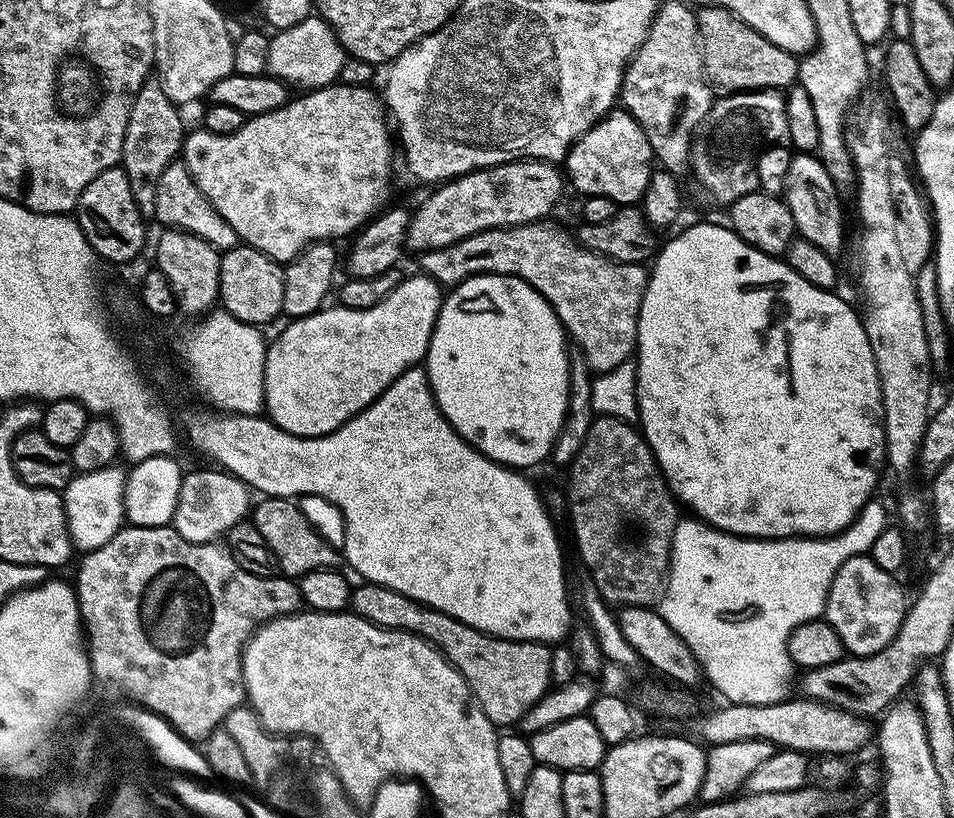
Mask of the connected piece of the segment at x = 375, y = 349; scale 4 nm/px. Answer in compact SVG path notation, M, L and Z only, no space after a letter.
M417 274L417 276L409 275L405 278L385 300L378 302L378 306L370 306L370 310L350 310L339 306L333 306L333 308L328 306L319 312L315 312L313 316L302 316L288 322L288 325L277 334L276 341L273 344L271 341L267 345L264 354L264 408L272 423L295 436L328 436L334 430L338 430L346 421L358 415L363 408L373 404L407 368L417 367L427 357L428 343L440 313L441 303L441 285L437 284L431 276Z

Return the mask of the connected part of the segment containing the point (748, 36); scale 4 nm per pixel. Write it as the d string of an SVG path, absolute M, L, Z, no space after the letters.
M701 8L696 12L696 26L700 37L700 54L706 54L704 75L717 89L726 88L722 90L729 93L759 89L784 90L797 79L798 60L795 55L774 46L752 28L742 26L724 8Z

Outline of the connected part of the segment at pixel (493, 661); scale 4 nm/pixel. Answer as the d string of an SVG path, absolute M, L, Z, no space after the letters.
M357 583L352 590L350 608L355 615L380 628L410 632L428 641L449 664L460 671L476 703L494 725L519 725L522 714L526 714L534 702L542 699L552 684L552 654L547 644L488 636L485 632L474 630L474 626L466 626L466 622L458 622L458 618L450 618L450 614L425 608L417 600L411 600L406 594L381 584Z

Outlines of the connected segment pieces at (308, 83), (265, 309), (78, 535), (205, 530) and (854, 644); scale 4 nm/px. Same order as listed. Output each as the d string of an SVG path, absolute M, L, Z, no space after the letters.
M316 14L294 26L279 29L268 41L267 71L293 89L300 88L296 90L315 90L337 83L344 60L346 53L335 32Z
M240 242L236 247L227 249L220 257L220 298L219 303L223 311L228 312L234 318L238 318L247 324L265 326L271 320L281 319L284 307L282 296L286 294L286 282L284 281L285 265L281 261L272 259L271 256L262 254L257 248L250 248Z
M116 466L96 469L93 472L73 475L72 481L67 488L63 489L64 513L68 519L68 534L72 537L72 543L81 553L92 552L98 546L106 546L114 534L125 527L126 517L124 514L124 482L126 476L119 472Z
M200 468L197 472L185 471L180 482L178 506L172 515L171 527L175 528L178 534L182 534L186 542L210 544L219 541L250 512L248 485L238 477L231 476L229 472L208 468Z
M868 554L850 558L836 571L824 604L823 619L834 626L838 638L842 638L845 653L869 656L896 637L906 611L904 588L896 579L893 573L875 564Z

